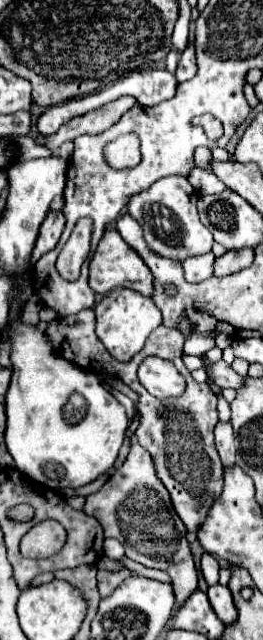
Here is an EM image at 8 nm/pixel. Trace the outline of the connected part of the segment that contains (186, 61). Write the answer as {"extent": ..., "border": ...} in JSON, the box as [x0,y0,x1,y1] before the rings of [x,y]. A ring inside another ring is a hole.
{"extent":[176,45,196,83],"border":[[[188,45],[184,49],[184,53],[180,55],[180,61],[178,61],[178,69],[176,69],[176,79],[178,83],[182,81],[188,81],[192,79],[196,73],[196,57],[194,57],[194,47]]]}

